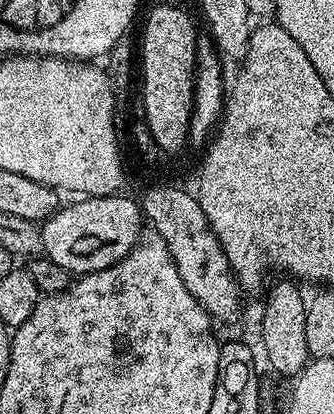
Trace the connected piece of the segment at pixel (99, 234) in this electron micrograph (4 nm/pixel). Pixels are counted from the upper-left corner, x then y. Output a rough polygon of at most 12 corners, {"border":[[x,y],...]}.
{"border":[[89,195],[43,220],[46,258],[79,277],[134,249],[142,212]]}

